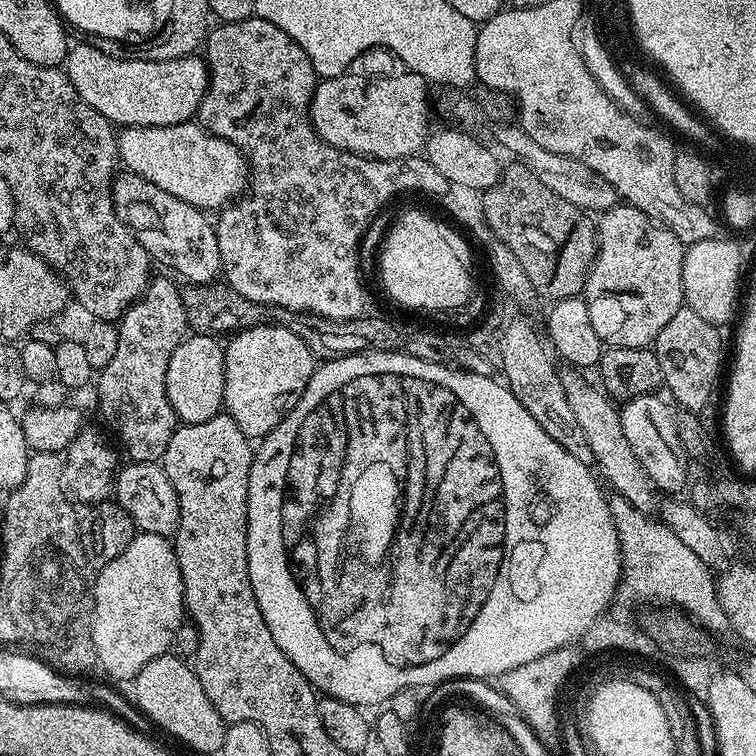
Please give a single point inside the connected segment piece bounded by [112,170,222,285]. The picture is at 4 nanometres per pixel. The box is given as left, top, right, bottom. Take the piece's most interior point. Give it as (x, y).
(174, 233)

